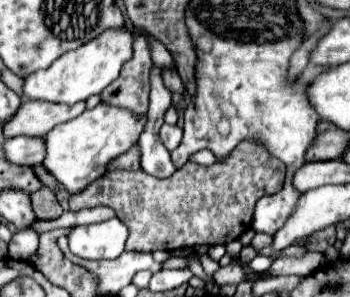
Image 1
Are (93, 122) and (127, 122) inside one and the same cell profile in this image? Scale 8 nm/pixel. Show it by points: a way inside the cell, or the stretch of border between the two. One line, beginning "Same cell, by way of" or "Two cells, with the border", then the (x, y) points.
Same cell, by way of (110, 120)

